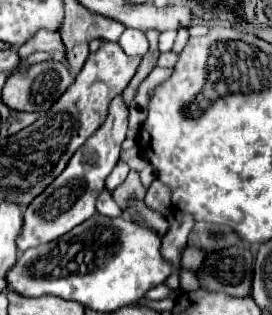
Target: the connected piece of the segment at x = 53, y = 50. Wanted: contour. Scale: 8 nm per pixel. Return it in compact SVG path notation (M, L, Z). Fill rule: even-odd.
M46 30L36 32L24 46L18 48L20 60L24 60L28 54L32 54L36 50L38 52L48 52L52 56L52 60L66 64L66 48L64 48L64 42L58 36L58 32L52 32L52 34L46 32Z

